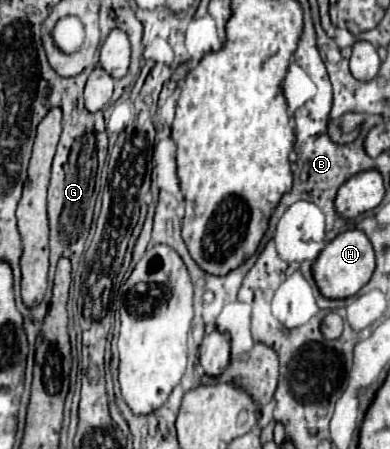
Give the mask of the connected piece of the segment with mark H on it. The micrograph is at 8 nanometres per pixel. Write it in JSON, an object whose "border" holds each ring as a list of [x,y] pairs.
{"border":[[[346,230],[338,234],[312,264],[312,276],[320,294],[332,300],[354,296],[364,284],[368,284],[372,272],[374,272],[374,250],[366,234],[360,230]]]}

